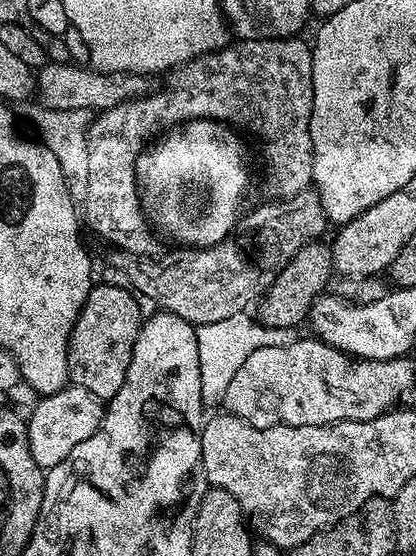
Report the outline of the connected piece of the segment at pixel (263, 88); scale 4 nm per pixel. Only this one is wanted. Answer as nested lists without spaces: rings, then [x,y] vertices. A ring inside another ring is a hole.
[[[301,37],[293,38],[243,38],[233,44],[227,44],[221,50],[210,54],[201,54],[182,65],[174,67],[165,75],[166,90],[147,92],[141,98],[131,102],[121,102],[112,108],[101,111],[91,121],[87,132],[89,155],[88,189],[85,191],[84,222],[91,226],[100,237],[114,248],[121,248],[141,254],[151,253],[150,245],[154,238],[152,227],[144,213],[140,201],[140,187],[134,173],[134,164],[143,153],[145,138],[153,139],[159,132],[190,122],[194,118],[215,118],[218,122],[239,124],[241,129],[258,141],[258,150],[262,153],[262,186],[266,189],[266,198],[281,200],[291,198],[307,189],[314,181],[314,149],[310,139],[310,121],[312,120],[312,56],[313,49],[302,43]]]

